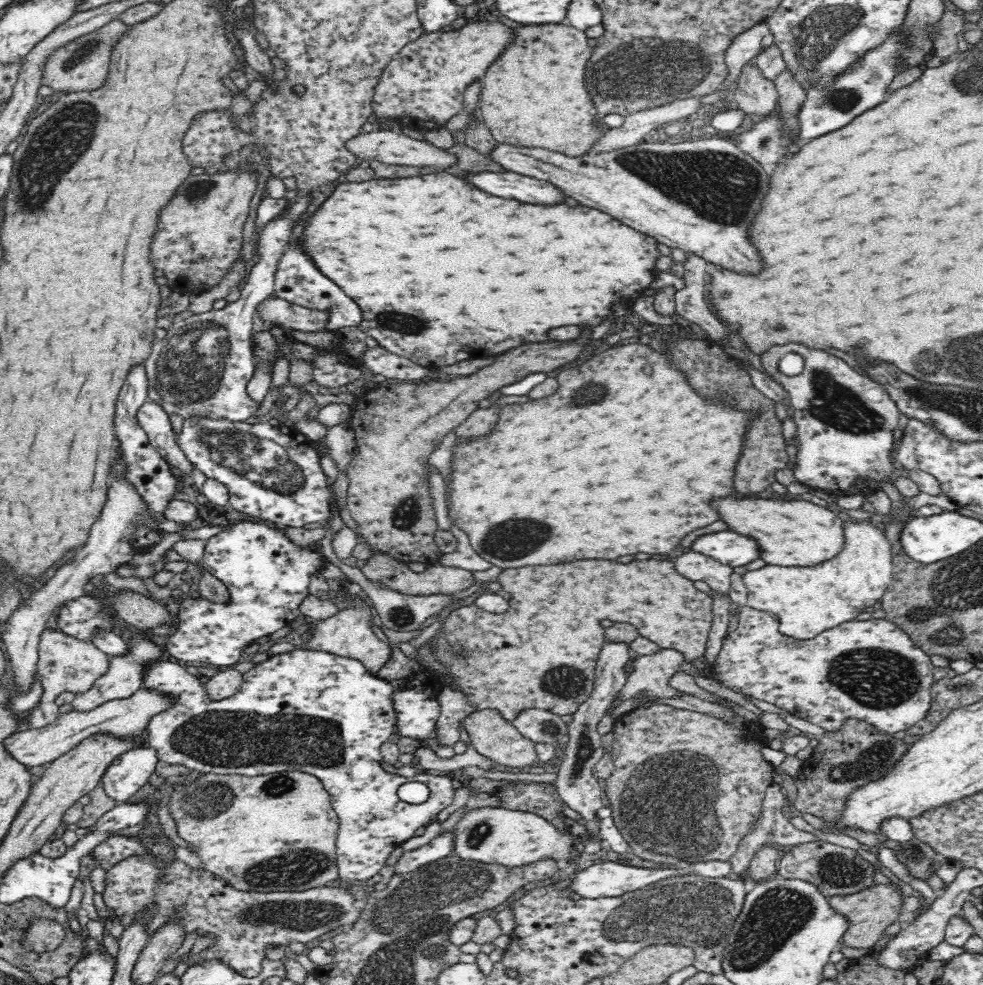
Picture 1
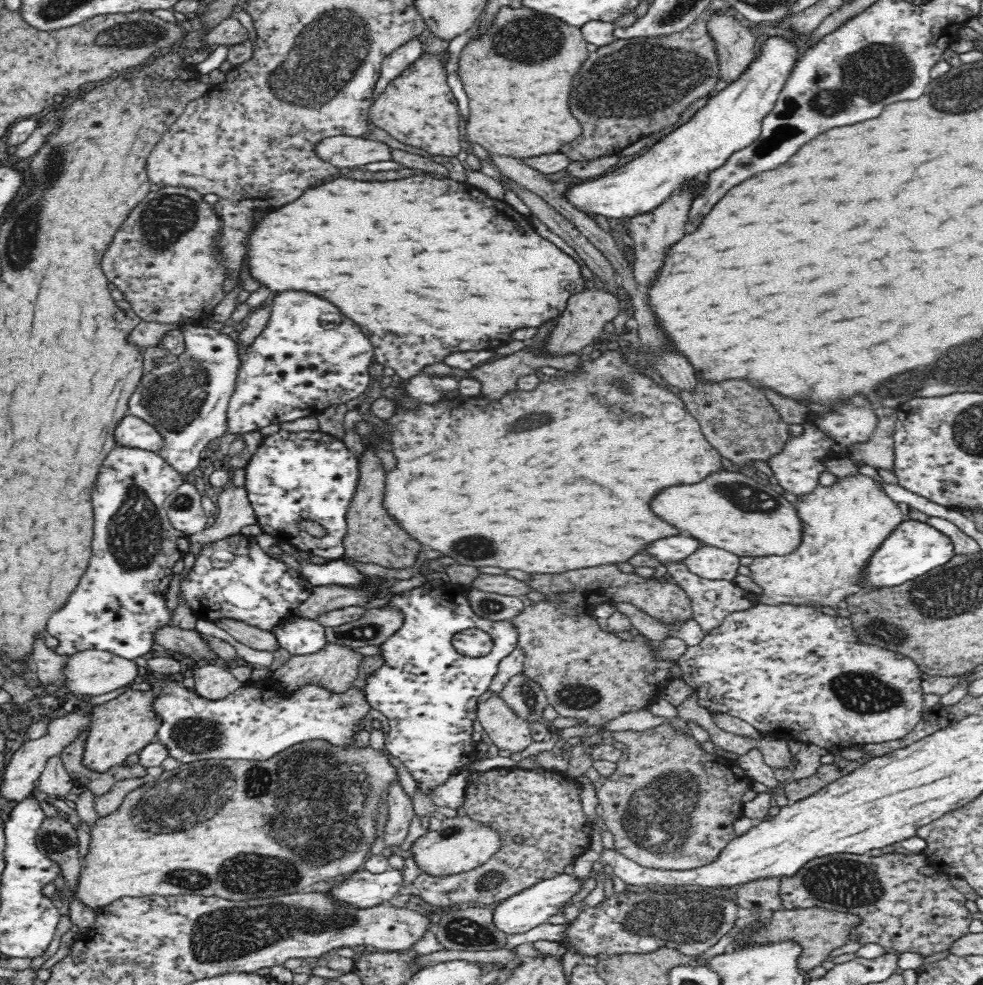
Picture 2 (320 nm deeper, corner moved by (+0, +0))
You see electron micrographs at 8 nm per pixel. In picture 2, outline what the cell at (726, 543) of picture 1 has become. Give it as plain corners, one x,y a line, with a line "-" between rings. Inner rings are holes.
670,536
670,538
662,538
654,544
650,544
650,548
646,548
646,552
667,566
670,563
683,562
701,546
700,542
694,538
688,538
688,536
686,538
684,536

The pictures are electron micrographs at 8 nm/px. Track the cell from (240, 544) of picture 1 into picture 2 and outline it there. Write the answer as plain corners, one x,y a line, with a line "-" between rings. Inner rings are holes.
239,533
201,549
192,568
181,577
180,598
198,619
234,619
270,631
280,620
290,618
310,598
313,588
298,569
270,556
254,539

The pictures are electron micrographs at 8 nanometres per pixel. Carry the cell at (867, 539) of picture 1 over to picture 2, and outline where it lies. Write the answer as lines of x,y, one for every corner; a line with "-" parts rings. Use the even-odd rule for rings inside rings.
857,473
836,478
830,485
821,485
808,494
796,496
796,513
803,525
801,544
792,553
786,555
754,557
751,578
764,589
763,594
776,602
804,606
830,606
836,608
840,600
846,600
854,592
858,592
861,584
862,570
869,564
869,559
878,551
884,540
904,522
904,514
896,503
880,486
880,481

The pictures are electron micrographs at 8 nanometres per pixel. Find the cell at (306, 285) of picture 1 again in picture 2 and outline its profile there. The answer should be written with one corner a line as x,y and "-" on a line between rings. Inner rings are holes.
308,292
278,294
266,328
241,355
234,392
226,412
226,437
210,444
207,454
223,455
227,439
236,434
259,431
270,424
289,423
302,417
316,417
329,406
358,398
370,387
368,366
373,358
374,347
369,338
350,318
342,318
342,312
334,308
334,304

